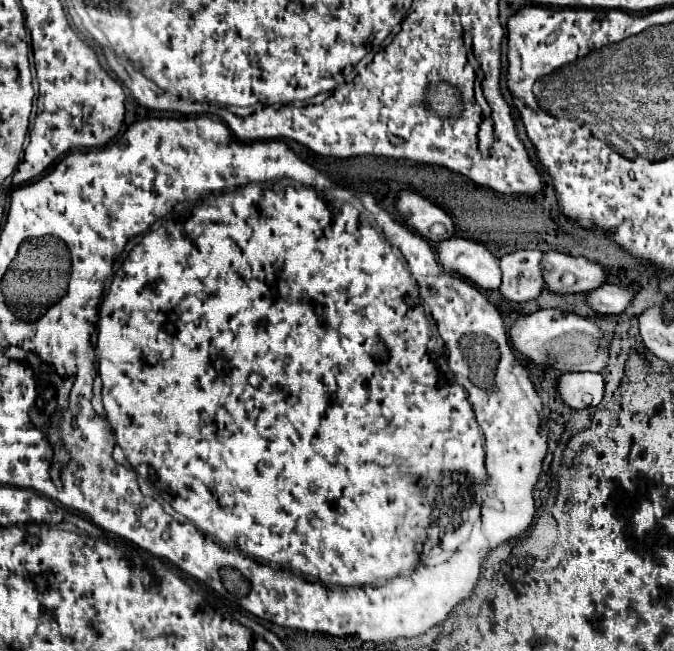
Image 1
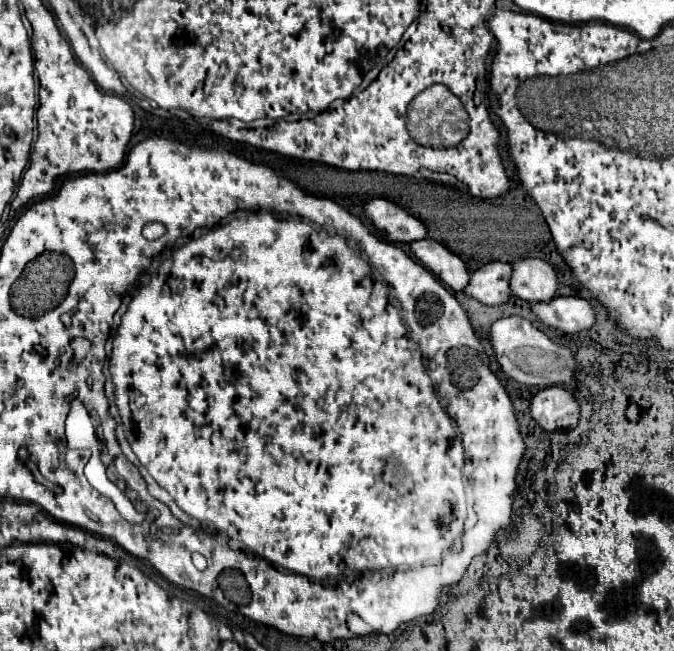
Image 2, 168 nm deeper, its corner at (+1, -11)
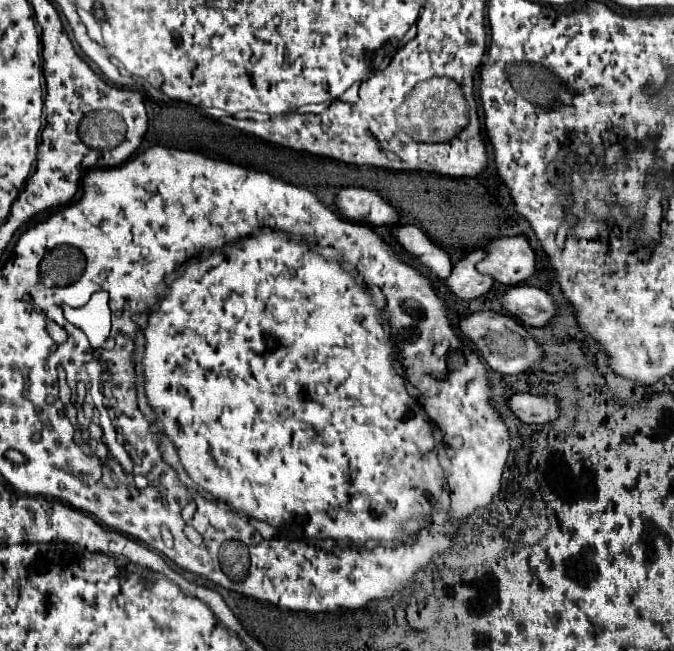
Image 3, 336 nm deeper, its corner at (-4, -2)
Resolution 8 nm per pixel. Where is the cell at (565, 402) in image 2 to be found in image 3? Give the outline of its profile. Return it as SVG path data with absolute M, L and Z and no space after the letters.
M531 393L511 395L507 399L507 407L515 413L515 417L523 423L549 423L559 417L559 409L553 397L537 397Z

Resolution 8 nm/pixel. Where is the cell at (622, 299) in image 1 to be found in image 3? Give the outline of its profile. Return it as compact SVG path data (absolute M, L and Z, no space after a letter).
M533 285L509 287L501 297L501 307L525 327L543 327L551 321L555 311L551 295Z

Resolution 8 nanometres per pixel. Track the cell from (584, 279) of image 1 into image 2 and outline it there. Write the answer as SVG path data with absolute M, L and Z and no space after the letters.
M526 258L512 264L512 292L528 302L550 302L558 294L558 274L538 258Z

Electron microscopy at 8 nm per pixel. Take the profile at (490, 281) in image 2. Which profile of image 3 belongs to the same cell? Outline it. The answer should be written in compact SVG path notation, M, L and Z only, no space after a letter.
M473 249L471 253L467 253L461 261L457 261L453 265L451 275L445 279L445 287L449 289L451 295L455 295L457 299L463 299L463 301L471 301L471 299L485 295L491 289L493 277L481 275L475 269L477 261L483 257L485 257L485 253L481 249Z

